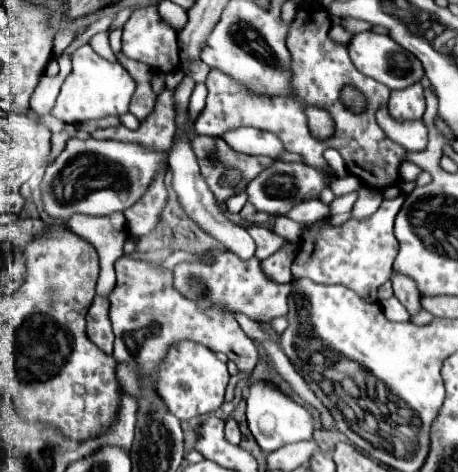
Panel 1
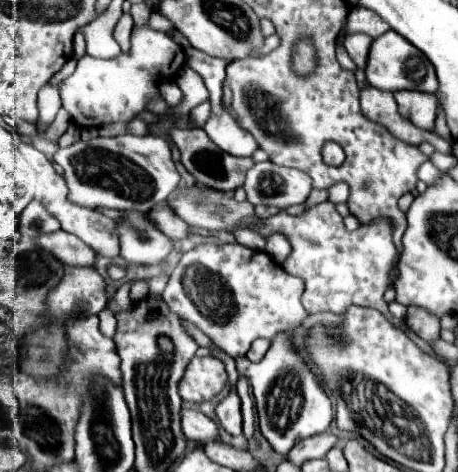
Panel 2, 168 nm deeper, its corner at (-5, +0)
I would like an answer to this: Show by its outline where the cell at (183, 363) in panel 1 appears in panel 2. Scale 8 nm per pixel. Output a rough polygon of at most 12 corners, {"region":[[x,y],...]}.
{"region":[[195,356],[179,382],[183,402],[201,404],[227,384],[219,358]]}

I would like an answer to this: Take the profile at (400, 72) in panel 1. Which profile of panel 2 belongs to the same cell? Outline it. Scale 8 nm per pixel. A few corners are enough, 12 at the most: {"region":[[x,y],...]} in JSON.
{"region":[[395,30],[373,40],[371,86],[435,92],[433,64]]}

